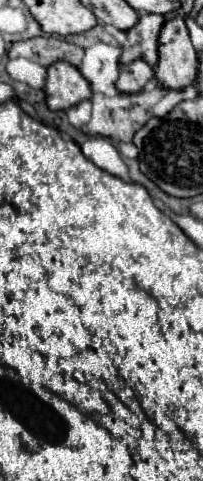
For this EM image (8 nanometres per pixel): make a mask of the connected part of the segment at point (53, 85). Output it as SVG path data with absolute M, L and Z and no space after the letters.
M57 62L47 70L45 98L49 110L69 110L93 96L89 82L69 62Z

